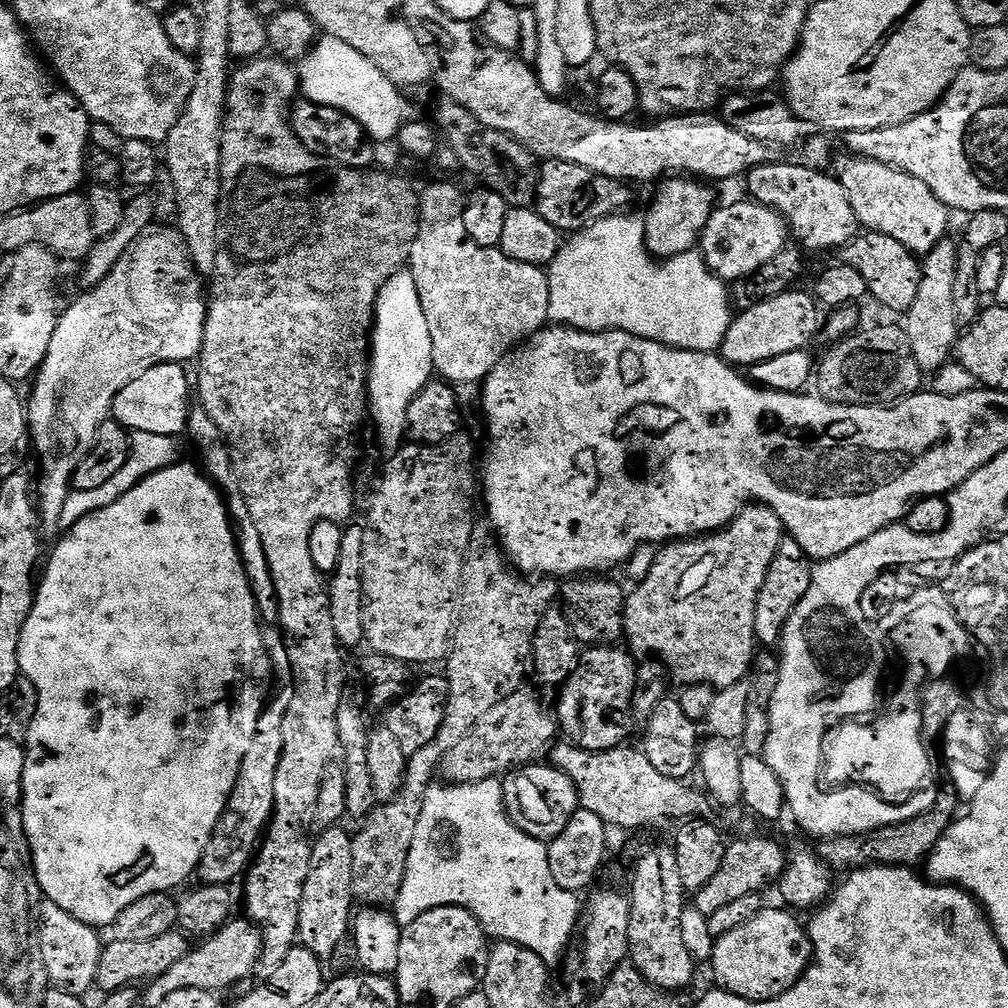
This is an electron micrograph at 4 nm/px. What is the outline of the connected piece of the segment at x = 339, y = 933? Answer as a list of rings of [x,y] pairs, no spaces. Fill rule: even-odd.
[[[337,826],[333,828],[329,828],[327,830],[321,831],[319,833],[320,837],[319,839],[316,838],[313,841],[313,847],[312,847],[312,854],[311,854],[311,873],[307,876],[307,880],[304,883],[303,886],[303,896],[302,896],[302,906],[299,907],[299,941],[301,942],[301,945],[310,950],[312,954],[314,954],[316,957],[318,957],[322,962],[328,961],[327,959],[332,957],[338,950],[338,948],[341,946],[342,942],[345,940],[347,941],[347,938],[350,934],[350,929],[352,926],[352,919],[354,916],[354,905],[355,900],[353,898],[353,866],[354,866],[354,860],[353,860],[353,844],[352,844],[352,836],[350,832],[346,832],[342,826]]]

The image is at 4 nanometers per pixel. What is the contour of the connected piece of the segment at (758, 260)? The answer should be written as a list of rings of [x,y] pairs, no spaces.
[[[748,198],[743,199],[737,204],[728,204],[725,208],[720,206],[713,211],[698,245],[704,261],[708,263],[708,271],[725,282],[740,282],[752,277],[790,240],[788,225],[773,208],[767,208]]]

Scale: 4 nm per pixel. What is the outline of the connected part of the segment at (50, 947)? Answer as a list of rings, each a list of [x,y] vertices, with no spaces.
[[[45,899],[40,906],[40,945],[42,962],[46,962],[46,974],[51,987],[68,991],[70,995],[83,997],[84,992],[93,991],[102,958],[104,944],[101,933],[86,922],[74,918],[53,900]]]

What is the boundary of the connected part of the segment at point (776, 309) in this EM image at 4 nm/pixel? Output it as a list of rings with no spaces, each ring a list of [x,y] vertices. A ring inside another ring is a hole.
[[[789,290],[778,294],[778,298],[762,300],[745,307],[741,311],[745,312],[741,316],[739,313],[728,328],[722,349],[724,361],[733,366],[753,366],[776,355],[784,355],[797,346],[808,346],[821,331],[822,315],[817,301],[809,293],[808,297],[800,291]]]

